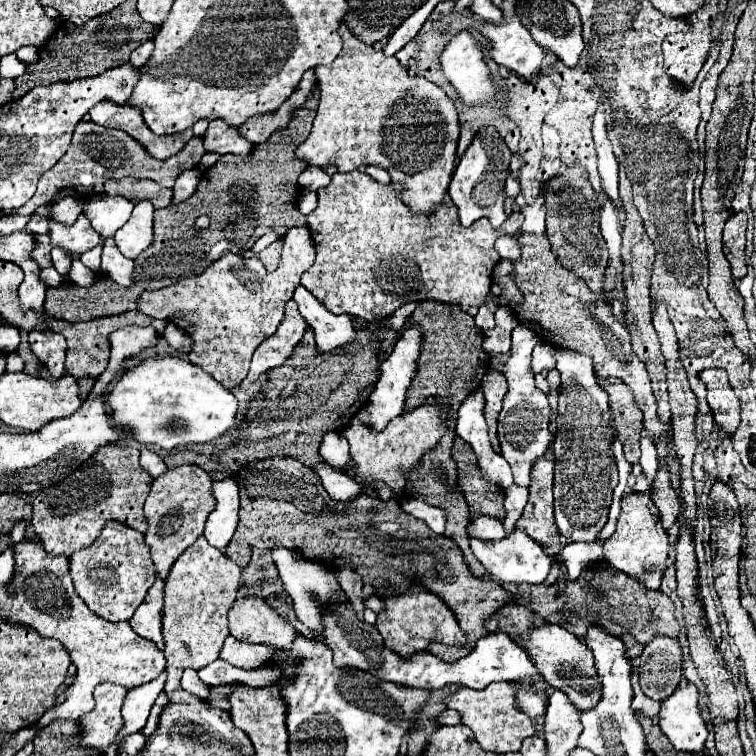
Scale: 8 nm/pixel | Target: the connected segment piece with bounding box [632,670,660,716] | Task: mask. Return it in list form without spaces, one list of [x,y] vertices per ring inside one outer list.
[[[634,670],[632,674],[634,674],[634,678],[632,678],[632,680],[634,680],[634,710],[636,710],[636,712],[642,712],[642,714],[646,714],[646,716],[656,716],[656,714],[660,712],[660,702],[648,698],[648,696],[640,690],[636,670]]]

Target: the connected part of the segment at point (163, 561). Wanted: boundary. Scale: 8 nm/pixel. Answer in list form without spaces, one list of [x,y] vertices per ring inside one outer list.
[[[178,466],[174,470],[168,470],[168,474],[162,474],[154,480],[152,490],[144,504],[144,516],[148,522],[144,540],[150,546],[152,560],[162,578],[168,576],[172,562],[178,560],[178,556],[190,544],[194,544],[198,536],[202,536],[204,522],[214,510],[212,484],[214,484],[212,476],[200,466]]]

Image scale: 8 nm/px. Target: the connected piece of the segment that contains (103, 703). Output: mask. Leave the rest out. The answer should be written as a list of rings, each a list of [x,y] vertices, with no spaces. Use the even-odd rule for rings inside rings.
[[[98,684],[94,690],[96,708],[76,722],[80,726],[80,748],[106,754],[110,744],[116,742],[124,720],[120,716],[122,702],[126,698],[126,688],[114,684]]]

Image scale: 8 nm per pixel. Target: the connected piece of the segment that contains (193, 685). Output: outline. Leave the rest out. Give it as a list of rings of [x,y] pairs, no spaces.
[[[191,668],[183,672],[181,686],[184,690],[190,692],[190,694],[196,694],[202,700],[208,700],[210,698],[210,692],[212,692],[212,686],[204,684],[198,677],[197,671]]]

